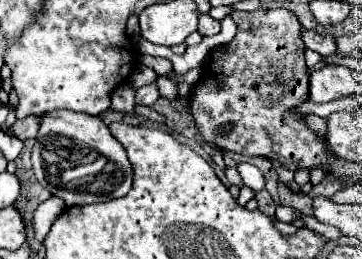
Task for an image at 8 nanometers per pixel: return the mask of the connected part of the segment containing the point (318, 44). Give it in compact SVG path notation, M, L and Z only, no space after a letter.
M302 29L300 39L304 41L306 49L312 49L312 51L320 53L322 57L336 53L336 51L334 51L334 49L336 49L336 47L334 47L334 37L328 35L328 33L318 33L316 29L310 29L310 31Z

